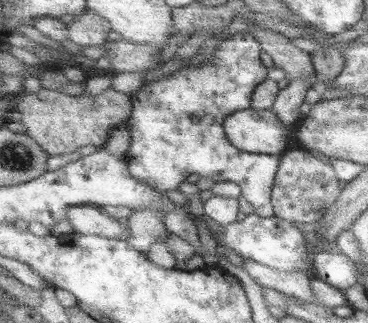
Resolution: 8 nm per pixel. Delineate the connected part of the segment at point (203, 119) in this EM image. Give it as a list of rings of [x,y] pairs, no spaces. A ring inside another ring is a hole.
[[[251,32],[232,36],[223,34],[210,40],[209,44],[216,44],[211,60],[188,65],[174,75],[146,82],[132,96],[133,113],[126,121],[132,135],[132,146],[126,160],[130,177],[150,185],[156,192],[164,195],[168,190],[180,188],[190,174],[208,177],[214,182],[235,182],[240,186],[244,198],[252,204],[256,214],[272,218],[275,216],[273,188],[280,168],[281,155],[243,151],[233,145],[225,131],[226,118],[235,112],[252,108],[251,102],[256,87],[268,79],[270,68],[264,66],[260,58],[263,46]]]

